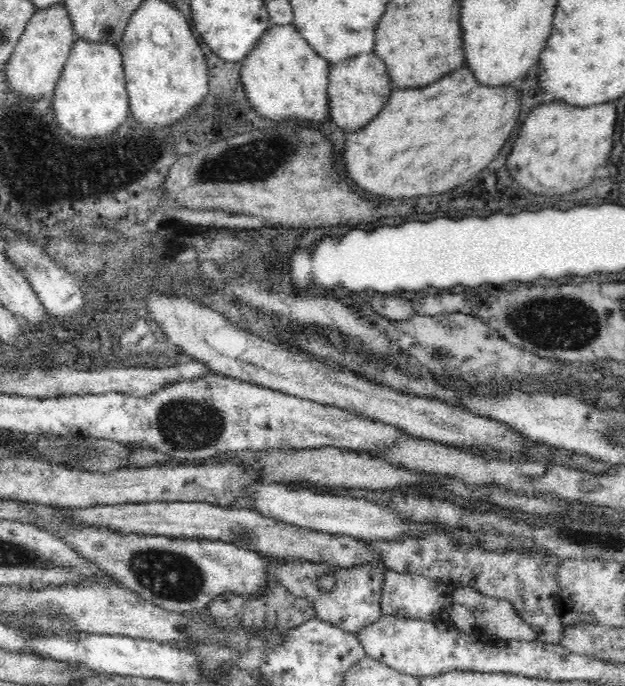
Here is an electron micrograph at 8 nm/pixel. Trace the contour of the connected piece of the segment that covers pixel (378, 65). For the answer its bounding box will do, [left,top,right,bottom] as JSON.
[327,52,391,132]

